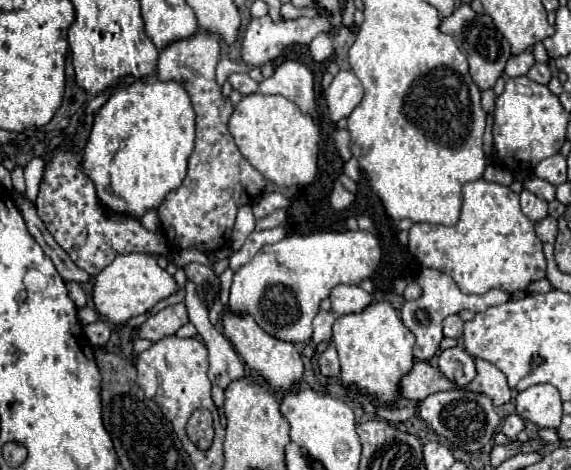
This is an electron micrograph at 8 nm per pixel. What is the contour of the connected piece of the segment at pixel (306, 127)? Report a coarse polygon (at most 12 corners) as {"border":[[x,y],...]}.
{"border":[[244,96],[230,134],[276,186],[314,182],[320,132],[288,98]]}

